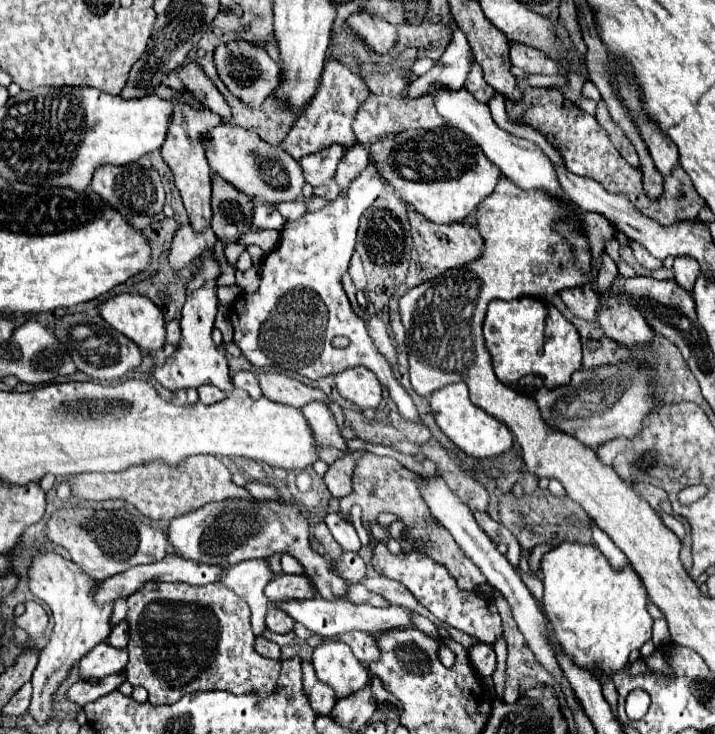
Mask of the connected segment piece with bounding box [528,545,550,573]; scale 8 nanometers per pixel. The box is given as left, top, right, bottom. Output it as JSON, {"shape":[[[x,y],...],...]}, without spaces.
{"shape":[[[536,545],[532,551],[530,551],[530,557],[528,557],[528,565],[530,565],[530,571],[536,573],[540,569],[540,559],[544,553],[550,551],[550,545]]]}

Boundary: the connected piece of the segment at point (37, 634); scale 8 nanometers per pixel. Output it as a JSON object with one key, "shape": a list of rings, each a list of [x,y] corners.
{"shape":[[[28,601],[24,615],[18,617],[18,627],[22,627],[32,639],[40,639],[48,627],[48,615],[40,603]]]}

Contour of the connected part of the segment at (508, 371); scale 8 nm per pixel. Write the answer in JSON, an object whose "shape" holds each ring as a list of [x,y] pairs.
{"shape":[[[518,297],[514,301],[492,301],[488,305],[488,313],[484,319],[484,339],[486,339],[486,349],[492,357],[492,367],[496,377],[522,393],[530,393],[540,387],[560,387],[568,385],[570,377],[574,371],[582,367],[582,345],[580,345],[580,335],[576,327],[562,317],[562,313],[536,297]]]}

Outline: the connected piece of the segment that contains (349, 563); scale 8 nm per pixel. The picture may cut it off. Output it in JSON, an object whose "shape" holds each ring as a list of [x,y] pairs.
{"shape":[[[344,553],[342,561],[340,563],[332,563],[332,567],[350,585],[352,583],[360,583],[364,579],[364,575],[366,575],[366,565],[364,565],[364,561],[360,559],[358,553]]]}

